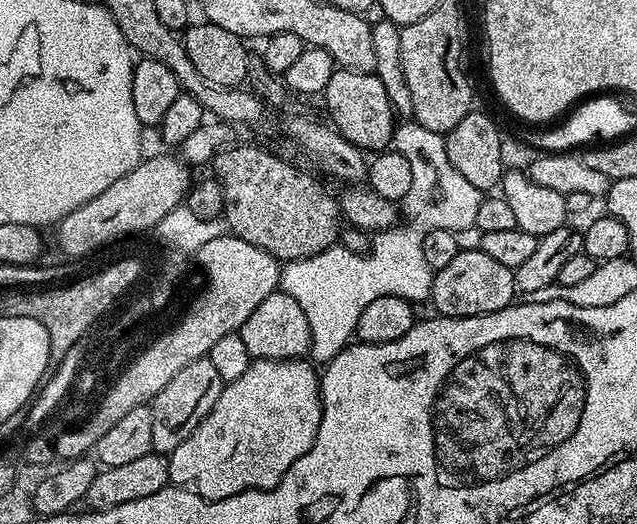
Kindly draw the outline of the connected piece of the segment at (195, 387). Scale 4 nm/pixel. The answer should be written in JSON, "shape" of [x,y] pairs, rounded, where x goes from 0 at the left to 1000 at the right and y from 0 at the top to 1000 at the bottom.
{"shape":[[[323,681],[298,689],[292,704],[283,706],[262,731],[261,742],[254,742],[254,750],[248,750],[248,758],[242,758],[235,771],[242,796],[239,861],[262,872],[273,857],[279,857],[279,849],[286,849],[286,842],[292,842],[292,834],[298,834],[298,826],[311,819],[311,811],[330,788],[330,781],[336,781],[336,765],[342,765],[352,735],[352,723],[342,719],[336,697],[330,697]]]}

